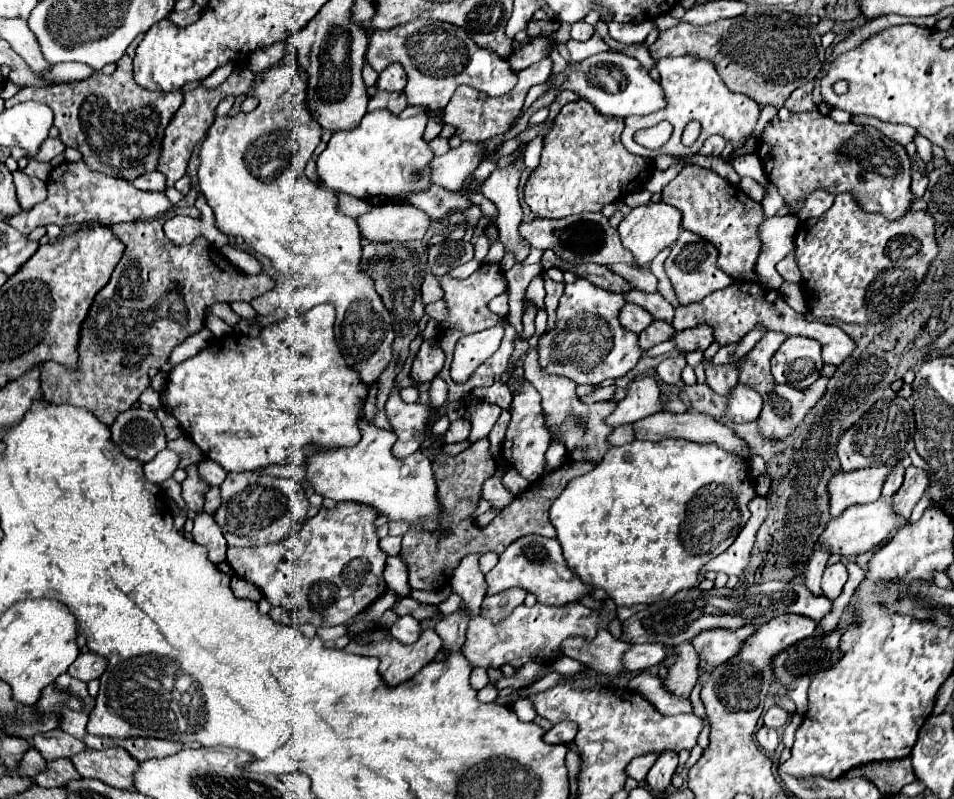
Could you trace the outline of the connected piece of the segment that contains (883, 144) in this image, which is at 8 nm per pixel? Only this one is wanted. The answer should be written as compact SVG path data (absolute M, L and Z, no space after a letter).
M818 110L800 112L800 114L794 114L794 118L790 118L786 122L778 120L778 122L766 124L766 128L762 130L762 136L760 136L758 156L762 158L768 180L778 186L780 196L786 200L786 204L792 206L792 212L798 210L798 200L816 188L828 190L830 194L852 192L864 210L878 212L882 216L886 216L888 220L900 218L910 208L910 200L912 200L910 158L900 144L886 138L874 126L862 126L862 124L854 124L854 122L838 124L830 116L820 114Z

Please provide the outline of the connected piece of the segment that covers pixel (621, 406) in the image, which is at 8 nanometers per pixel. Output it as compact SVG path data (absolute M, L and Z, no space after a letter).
M644 374L640 378L640 382L632 382L628 386L626 398L618 402L616 410L608 416L606 422L616 428L620 424L636 422L636 420L642 420L650 414L669 410L673 413L684 413L687 411L687 407L678 399L662 405L656 378L652 378L650 374Z

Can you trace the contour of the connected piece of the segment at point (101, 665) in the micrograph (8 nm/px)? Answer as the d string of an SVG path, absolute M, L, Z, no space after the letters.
M84 652L68 668L68 674L78 680L90 682L94 678L100 678L104 670L106 670L106 658L102 658L100 654L94 654L94 652Z

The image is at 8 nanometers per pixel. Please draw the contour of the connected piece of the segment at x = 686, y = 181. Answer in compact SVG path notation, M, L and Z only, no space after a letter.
M686 166L670 184L666 184L662 200L682 212L682 228L700 234L718 248L718 266L728 276L756 280L756 260L762 252L760 224L766 220L758 202L716 172L700 166Z

